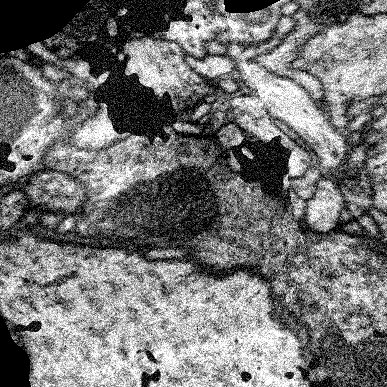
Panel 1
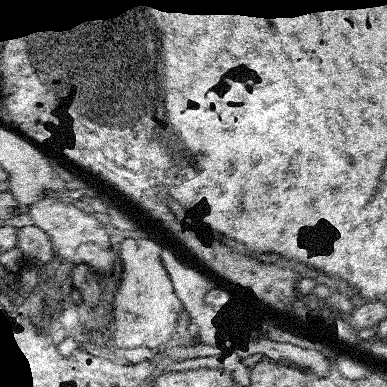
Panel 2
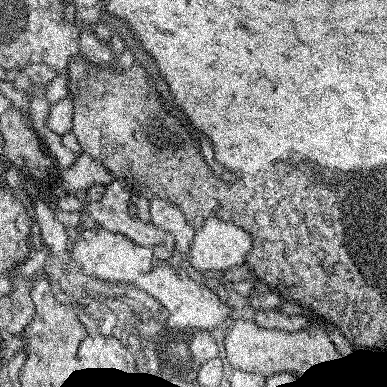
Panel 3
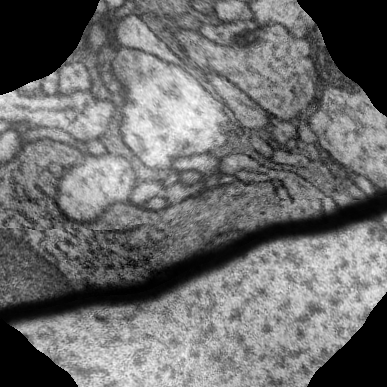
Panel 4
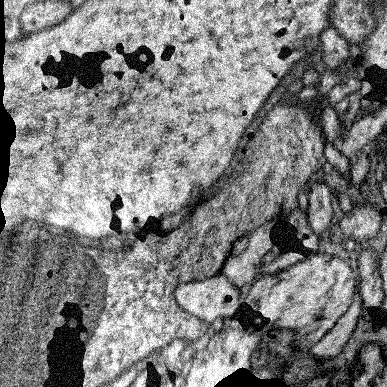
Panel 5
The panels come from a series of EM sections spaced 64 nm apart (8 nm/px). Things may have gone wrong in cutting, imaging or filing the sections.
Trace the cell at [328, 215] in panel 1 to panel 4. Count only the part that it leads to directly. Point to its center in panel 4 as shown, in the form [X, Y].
[83, 194]

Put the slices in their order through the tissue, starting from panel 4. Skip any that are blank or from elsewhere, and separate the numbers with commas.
4, 5, 2, 3, 1

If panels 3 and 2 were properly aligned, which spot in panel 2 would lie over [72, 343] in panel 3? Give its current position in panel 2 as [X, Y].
[76, 355]

